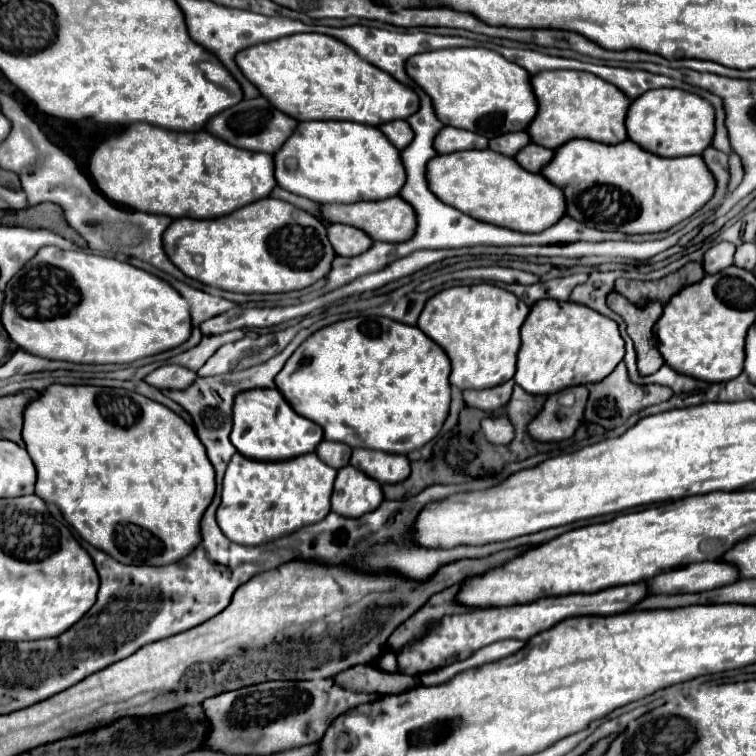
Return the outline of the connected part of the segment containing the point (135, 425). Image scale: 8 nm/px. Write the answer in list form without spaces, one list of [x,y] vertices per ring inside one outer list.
[[[52,384],[46,388],[46,392],[40,394],[38,400],[30,402],[28,408],[24,410],[24,430],[22,438],[26,444],[26,450],[36,466],[38,480],[36,480],[36,494],[44,498],[50,504],[56,504],[66,522],[80,534],[82,540],[90,542],[92,546],[108,552],[114,560],[120,560],[122,564],[134,564],[134,566],[166,566],[176,560],[186,558],[198,544],[200,544],[200,520],[210,506],[214,492],[216,492],[216,480],[214,480],[214,468],[212,462],[208,460],[204,446],[200,444],[194,428],[186,424],[178,414],[168,410],[166,406],[138,394],[132,390],[122,390],[122,388],[98,388],[98,386],[62,386],[62,384]]]

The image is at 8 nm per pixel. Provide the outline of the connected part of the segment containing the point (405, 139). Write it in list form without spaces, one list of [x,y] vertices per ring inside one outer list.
[[[396,120],[396,122],[388,122],[382,124],[380,130],[386,134],[386,138],[398,148],[404,150],[412,140],[414,140],[414,132],[410,128],[410,124],[406,120]]]

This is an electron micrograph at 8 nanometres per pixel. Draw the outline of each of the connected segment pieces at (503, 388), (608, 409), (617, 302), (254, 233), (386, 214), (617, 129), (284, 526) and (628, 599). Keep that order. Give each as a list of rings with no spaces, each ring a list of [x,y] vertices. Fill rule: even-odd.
[[[508,380],[496,388],[464,390],[464,402],[466,402],[466,406],[480,408],[484,412],[494,412],[508,404],[508,400],[512,396],[512,388],[514,388],[514,380]]]
[[[620,362],[614,372],[602,380],[602,382],[596,382],[596,384],[588,384],[586,386],[590,390],[590,398],[588,398],[588,404],[586,404],[586,420],[588,422],[594,422],[594,424],[600,424],[604,426],[606,430],[614,430],[618,426],[622,426],[634,412],[646,408],[646,406],[652,406],[652,404],[658,404],[658,402],[664,402],[672,396],[672,390],[666,388],[666,386],[636,386],[628,380],[628,372],[626,372],[626,364]]]
[[[610,292],[608,308],[620,314],[628,326],[626,328],[628,336],[632,338],[636,354],[638,354],[638,372],[642,376],[650,376],[658,372],[664,366],[664,358],[658,352],[658,342],[652,328],[662,316],[662,304],[656,302],[656,304],[638,308],[632,302],[624,300],[624,296],[620,296],[618,292]]]
[[[276,198],[252,202],[228,216],[212,220],[178,218],[164,234],[164,250],[186,276],[242,294],[302,290],[328,276],[336,258],[326,226],[306,210]],[[196,254],[202,256],[202,264],[194,262]]]
[[[392,196],[388,200],[378,200],[378,202],[364,202],[364,204],[324,204],[322,214],[330,222],[352,224],[352,226],[368,232],[368,236],[372,236],[372,240],[382,240],[382,242],[392,242],[392,244],[406,242],[416,232],[416,212],[400,196]]]
[[[576,70],[540,72],[530,78],[530,84],[532,90],[536,88],[538,98],[538,114],[528,126],[532,142],[556,150],[574,138],[588,138],[604,144],[620,144],[628,140],[626,114],[632,100],[614,84],[590,72]]]
[[[236,454],[232,456],[226,476],[224,476],[222,504],[216,512],[218,526],[228,540],[242,544],[242,546],[260,546],[260,544],[278,540],[282,536],[294,534],[296,530],[316,524],[324,520],[324,516],[328,516],[334,478],[336,478],[336,470],[320,462],[316,454],[298,456],[292,460],[284,460],[284,462],[256,462],[256,460],[242,458],[242,454]]]
[[[624,584],[624,586],[612,586],[594,594],[564,594],[564,596],[548,596],[548,598],[538,598],[530,604],[514,604],[514,606],[500,606],[500,608],[486,608],[482,612],[470,612],[470,614],[456,614],[456,616],[444,616],[440,622],[440,628],[436,632],[428,632],[428,640],[420,640],[416,648],[408,648],[404,656],[398,656],[398,670],[400,674],[408,676],[420,676],[430,670],[444,668],[452,662],[466,660],[472,656],[472,652],[480,650],[482,646],[500,642],[500,640],[528,640],[536,632],[546,630],[548,626],[552,628],[560,620],[568,616],[582,616],[582,614],[620,614],[632,610],[640,600],[648,596],[648,584]]]

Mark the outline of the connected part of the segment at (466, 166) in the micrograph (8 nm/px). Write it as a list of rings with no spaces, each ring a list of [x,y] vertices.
[[[468,150],[454,154],[440,154],[428,162],[428,186],[430,190],[446,204],[458,208],[460,212],[482,220],[492,222],[502,228],[510,228],[516,232],[542,232],[556,224],[566,214],[566,196],[564,190],[548,182],[542,174],[526,172],[514,158],[500,156],[492,150]]]

